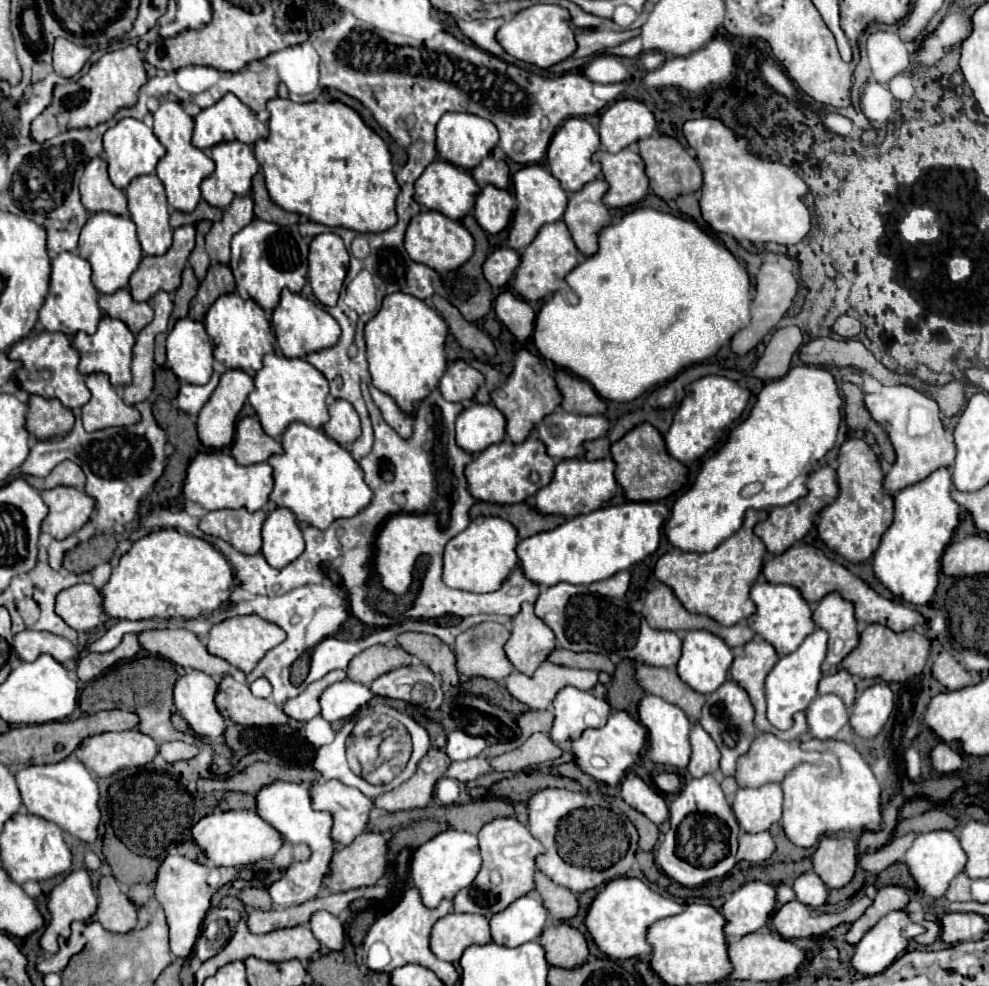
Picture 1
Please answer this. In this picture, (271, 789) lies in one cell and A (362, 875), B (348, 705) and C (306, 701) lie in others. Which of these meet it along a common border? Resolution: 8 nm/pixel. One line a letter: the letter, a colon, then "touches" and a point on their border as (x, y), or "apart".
A: touches (328, 869)
B: apart
C: apart

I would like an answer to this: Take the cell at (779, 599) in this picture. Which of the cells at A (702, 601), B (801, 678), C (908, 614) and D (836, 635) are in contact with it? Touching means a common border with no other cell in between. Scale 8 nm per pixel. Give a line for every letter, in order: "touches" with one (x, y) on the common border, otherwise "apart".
A: touches (751, 599)
B: touches (799, 644)
C: touches (788, 585)
D: touches (812, 617)

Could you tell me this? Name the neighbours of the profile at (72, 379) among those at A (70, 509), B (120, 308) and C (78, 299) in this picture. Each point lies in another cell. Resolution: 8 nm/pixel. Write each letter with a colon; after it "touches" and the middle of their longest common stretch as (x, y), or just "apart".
A: apart
B: apart
C: touches (58, 331)

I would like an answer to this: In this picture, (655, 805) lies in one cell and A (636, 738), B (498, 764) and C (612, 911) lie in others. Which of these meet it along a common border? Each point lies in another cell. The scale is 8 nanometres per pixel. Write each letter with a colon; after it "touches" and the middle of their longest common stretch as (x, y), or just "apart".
A: touches (622, 777)
B: apart
C: apart

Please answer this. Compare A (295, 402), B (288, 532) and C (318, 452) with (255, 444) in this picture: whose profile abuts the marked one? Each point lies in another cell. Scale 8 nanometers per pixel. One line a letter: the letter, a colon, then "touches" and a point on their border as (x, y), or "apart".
A: touches (263, 428)
B: apart
C: touches (276, 453)

